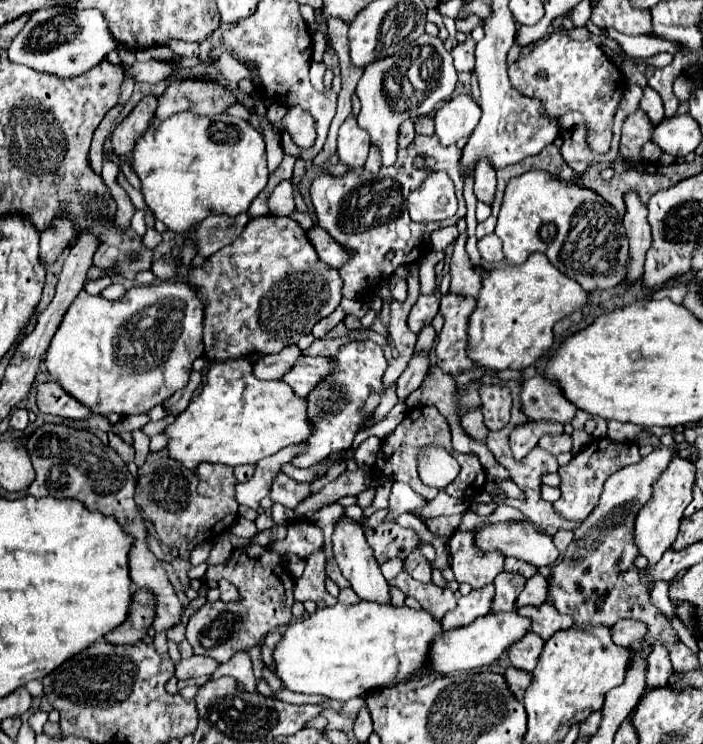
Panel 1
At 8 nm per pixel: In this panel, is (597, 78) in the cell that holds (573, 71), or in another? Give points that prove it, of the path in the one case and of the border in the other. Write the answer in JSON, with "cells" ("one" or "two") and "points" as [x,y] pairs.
{"cells":"one","points":[[588,72]]}

